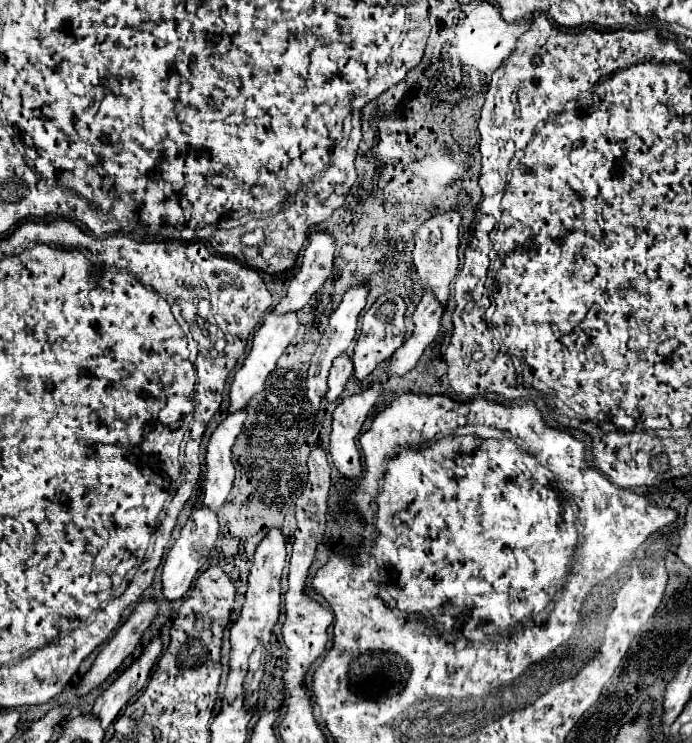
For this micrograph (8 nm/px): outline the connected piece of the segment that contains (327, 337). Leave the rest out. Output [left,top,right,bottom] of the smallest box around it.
[306,281,368,425]

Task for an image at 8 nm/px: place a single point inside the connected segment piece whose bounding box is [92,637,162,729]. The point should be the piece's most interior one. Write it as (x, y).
(132, 680)

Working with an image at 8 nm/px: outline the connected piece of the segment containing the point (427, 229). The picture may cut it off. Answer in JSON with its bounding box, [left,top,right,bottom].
[414,209,462,305]

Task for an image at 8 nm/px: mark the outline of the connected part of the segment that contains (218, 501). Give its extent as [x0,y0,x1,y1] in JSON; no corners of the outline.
[204,409,246,509]

